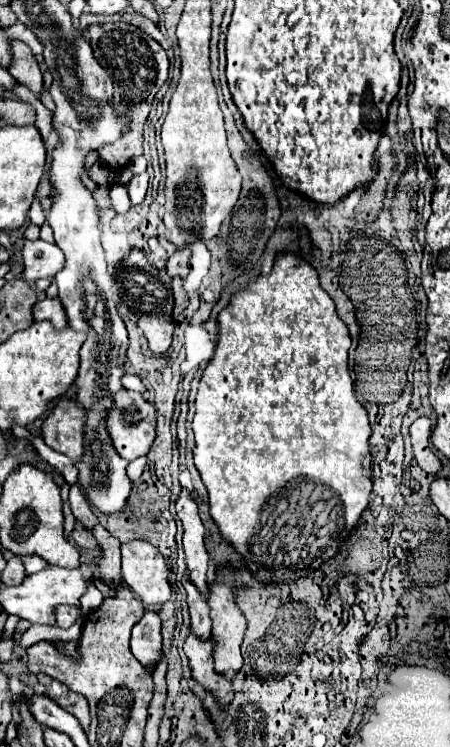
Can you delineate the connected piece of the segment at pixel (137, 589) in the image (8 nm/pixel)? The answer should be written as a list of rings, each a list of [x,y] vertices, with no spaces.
[[[121,543],[121,565],[123,581],[147,607],[157,607],[171,599],[169,567],[151,543]]]

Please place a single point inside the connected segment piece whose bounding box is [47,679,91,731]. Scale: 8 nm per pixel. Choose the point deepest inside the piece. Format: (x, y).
(76, 704)

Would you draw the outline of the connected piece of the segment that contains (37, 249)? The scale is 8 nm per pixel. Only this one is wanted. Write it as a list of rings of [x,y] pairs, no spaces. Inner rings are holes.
[[[25,241],[23,247],[23,279],[36,282],[43,277],[55,277],[63,269],[63,253],[57,245],[37,241]]]

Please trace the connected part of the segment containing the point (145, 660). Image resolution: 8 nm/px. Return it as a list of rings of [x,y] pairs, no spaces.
[[[145,611],[131,635],[131,653],[143,667],[155,667],[161,659],[161,619],[153,611]]]

